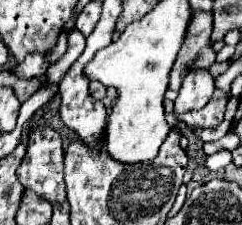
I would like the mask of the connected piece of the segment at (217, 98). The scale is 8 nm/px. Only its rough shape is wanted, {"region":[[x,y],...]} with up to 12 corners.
{"region":[[226,96],[180,116],[194,128],[216,128],[224,120]]}

